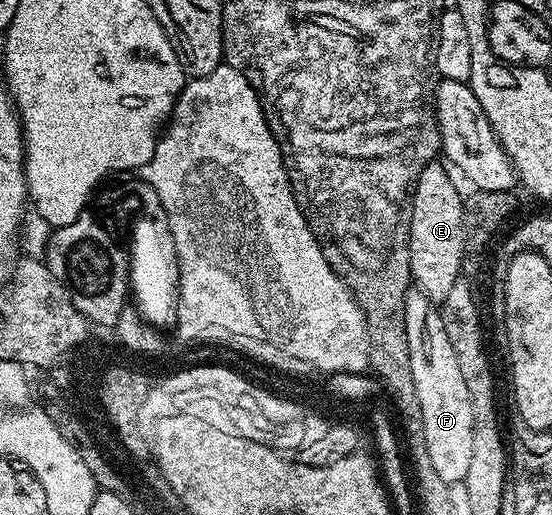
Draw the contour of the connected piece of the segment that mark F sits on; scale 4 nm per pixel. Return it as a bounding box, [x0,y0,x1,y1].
[404,288,474,484]

